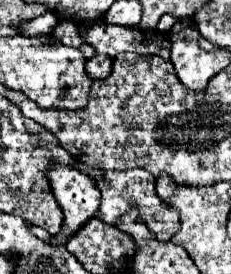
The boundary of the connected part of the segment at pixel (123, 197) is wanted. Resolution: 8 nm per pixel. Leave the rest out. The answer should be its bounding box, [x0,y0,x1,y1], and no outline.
[75,162,179,242]

